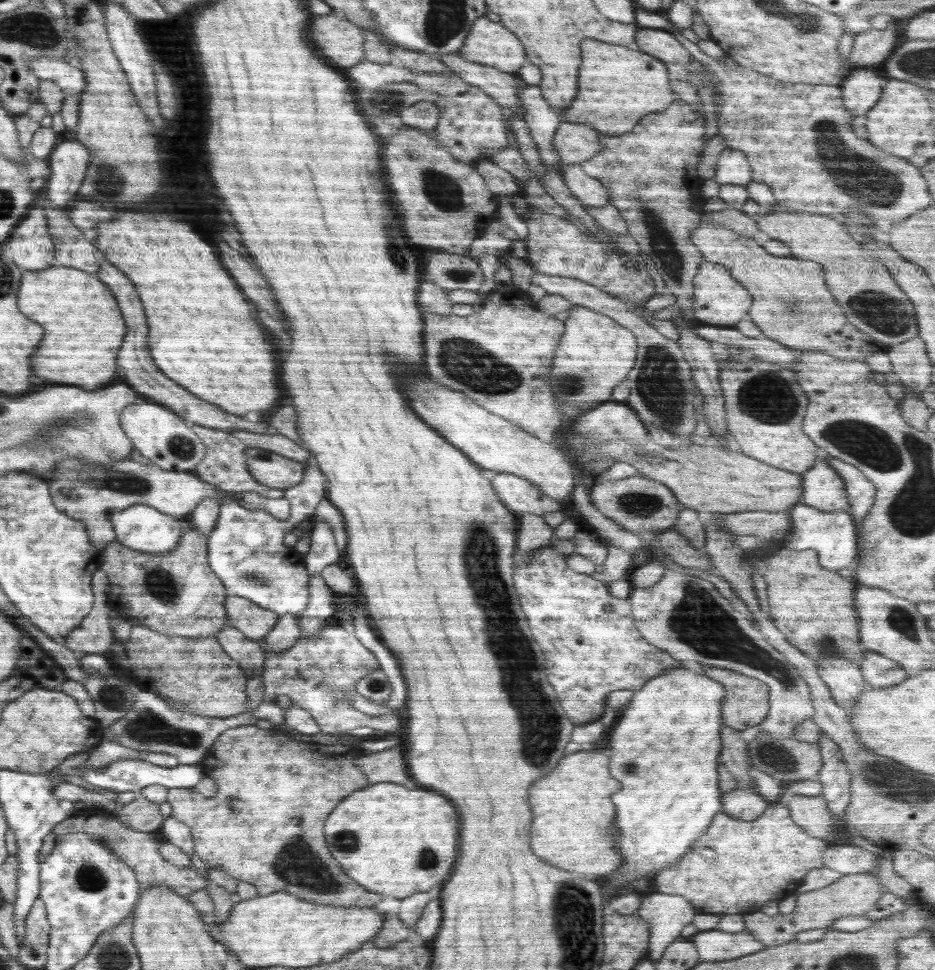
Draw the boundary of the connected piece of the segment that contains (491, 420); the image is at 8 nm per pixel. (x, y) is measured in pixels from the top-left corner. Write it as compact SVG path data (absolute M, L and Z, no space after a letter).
M426 374L406 378L404 390L420 418L482 469L515 474L534 482L544 496L562 502L569 499L574 486L573 472L565 455L554 443L545 443L476 402L472 404L464 394L440 388Z

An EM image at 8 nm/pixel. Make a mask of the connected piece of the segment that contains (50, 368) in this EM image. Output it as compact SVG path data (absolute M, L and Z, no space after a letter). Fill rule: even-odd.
M72 267L28 271L28 278L23 280L24 286L19 290L20 311L34 322L40 322L46 330L44 342L30 358L33 370L36 362L36 376L58 384L76 384L86 390L110 384L116 378L116 354L126 334L122 312L118 310L112 292L98 276ZM94 322L106 328L92 328Z

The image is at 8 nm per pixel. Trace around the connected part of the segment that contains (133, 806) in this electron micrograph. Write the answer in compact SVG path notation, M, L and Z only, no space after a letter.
M138 792L133 802L121 808L117 820L124 823L124 826L152 833L161 827L164 816L160 813L157 803L148 801L141 792Z

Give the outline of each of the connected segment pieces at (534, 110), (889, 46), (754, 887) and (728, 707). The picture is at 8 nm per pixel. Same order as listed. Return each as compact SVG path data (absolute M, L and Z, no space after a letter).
M522 83L517 90L518 98L525 110L527 127L541 154L545 171L560 169L559 156L551 145L557 126L563 121L562 114L553 112L542 96L538 85Z
M890 23L883 29L871 29L855 35L854 44L850 52L850 64L858 66L868 64L866 68L882 66L886 59L892 55L896 46L896 23Z
M786 801L768 802L764 813L752 822L718 813L692 846L692 852L683 856L676 868L666 868L656 876L656 890L680 894L698 908L697 913L750 914L760 911L770 900L790 896L808 873L823 866L820 856L828 847L790 818Z
M697 667L697 672L714 678L725 688L722 718L728 726L743 731L759 725L769 711L769 688L764 682L733 670Z

